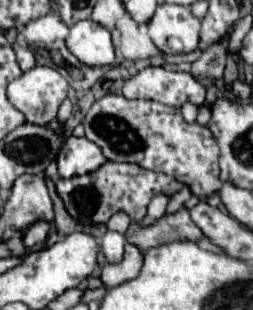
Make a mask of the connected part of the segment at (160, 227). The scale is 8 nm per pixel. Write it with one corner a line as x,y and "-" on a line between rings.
186,208
178,210
176,214
168,214
168,216
160,218
156,224
152,224
148,228
132,224
126,232
126,238
128,238
128,242
136,244
142,252
146,252
150,248
156,248
156,246
162,246
162,244
168,244
168,242
174,242
174,240
196,242
202,250
208,250
208,252
214,252
214,254
224,252
220,246
212,244
202,234
202,230
188,216

